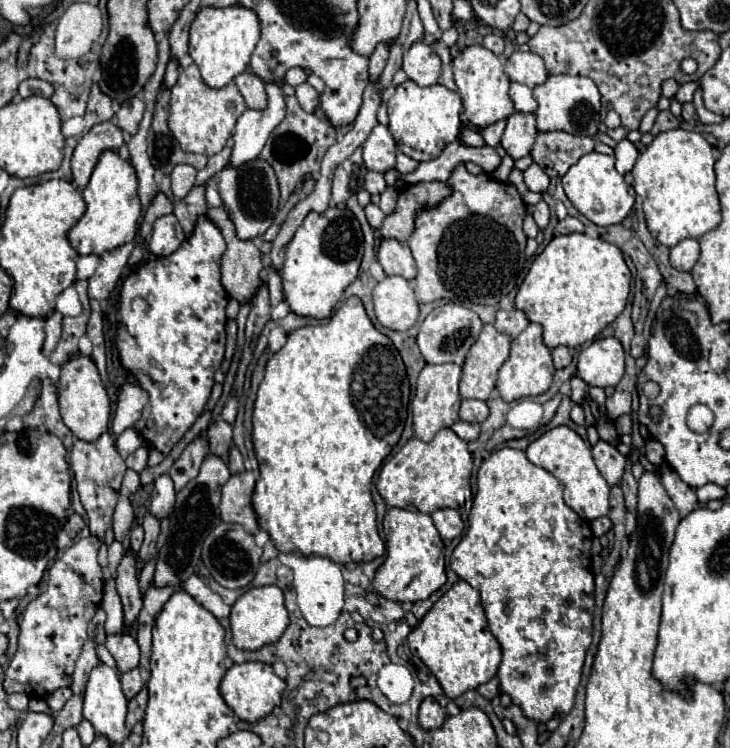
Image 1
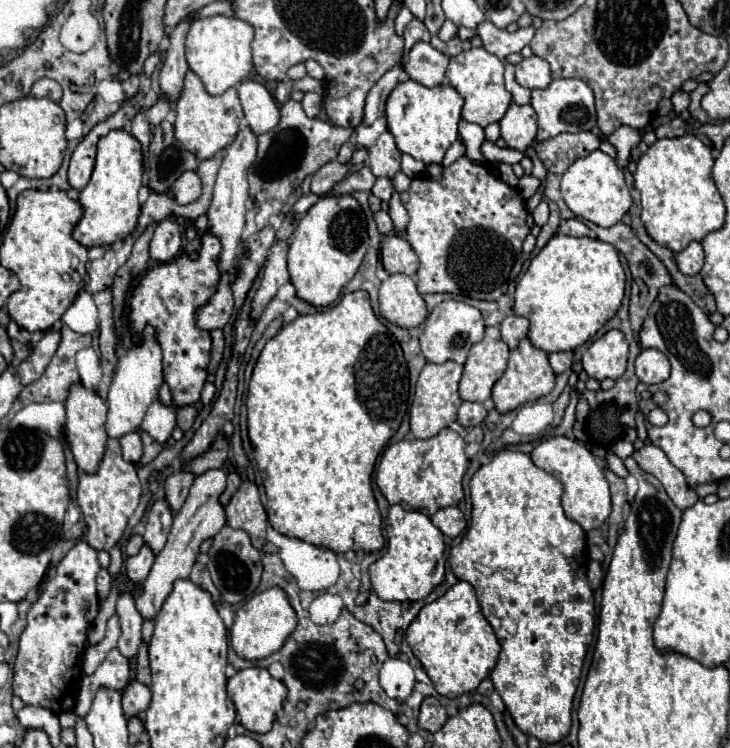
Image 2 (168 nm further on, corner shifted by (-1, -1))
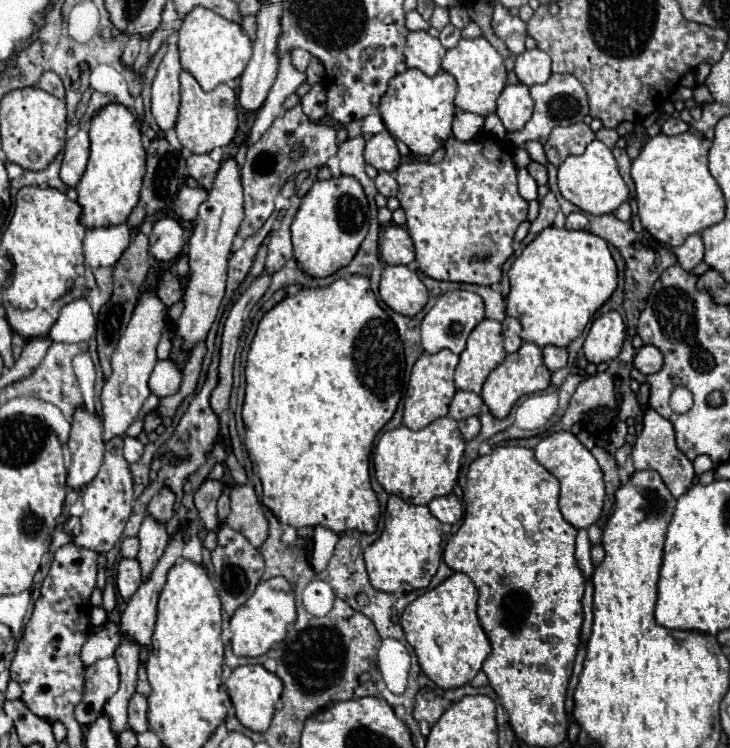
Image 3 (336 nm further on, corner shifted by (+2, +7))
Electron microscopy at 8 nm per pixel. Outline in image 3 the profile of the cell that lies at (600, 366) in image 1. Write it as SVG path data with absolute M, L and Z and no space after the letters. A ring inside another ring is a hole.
M611 310L593 320L583 344L585 358L593 364L601 364L617 358L625 340L625 322L619 312Z

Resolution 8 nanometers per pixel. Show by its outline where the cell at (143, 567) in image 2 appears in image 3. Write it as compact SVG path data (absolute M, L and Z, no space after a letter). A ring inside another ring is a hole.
M123 558L123 560L117 564L117 580L115 580L115 584L117 584L119 596L121 596L125 602L129 602L131 596L135 594L135 590L137 590L139 584L141 584L141 568L139 568L137 560L125 560L125 558Z

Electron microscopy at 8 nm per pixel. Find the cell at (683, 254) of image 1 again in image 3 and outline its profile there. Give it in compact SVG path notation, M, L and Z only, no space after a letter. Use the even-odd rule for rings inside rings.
M691 234L683 246L675 248L673 250L677 254L677 260L679 260L679 266L685 268L687 272L693 270L701 260L703 260L703 240L701 240L701 234Z

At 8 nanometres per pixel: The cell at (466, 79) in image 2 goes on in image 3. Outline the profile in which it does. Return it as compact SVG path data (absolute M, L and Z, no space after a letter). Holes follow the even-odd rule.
M483 36L475 38L475 40L461 38L455 48L447 50L447 54L443 56L441 68L445 72L453 74L457 84L459 84L457 98L455 98L455 106L459 110L479 114L479 116L489 116L495 112L497 96L501 94L501 90L507 84L507 70L503 66L501 54Z

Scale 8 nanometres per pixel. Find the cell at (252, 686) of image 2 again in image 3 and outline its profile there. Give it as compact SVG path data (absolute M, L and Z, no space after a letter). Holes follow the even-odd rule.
M247 664L247 666L235 668L231 672L229 680L225 682L225 686L227 686L227 692L231 696L233 708L237 712L237 720L253 732L265 732L271 724L271 718L275 712L275 702L279 700L281 690L283 690L281 680L275 674L267 672L261 664Z

